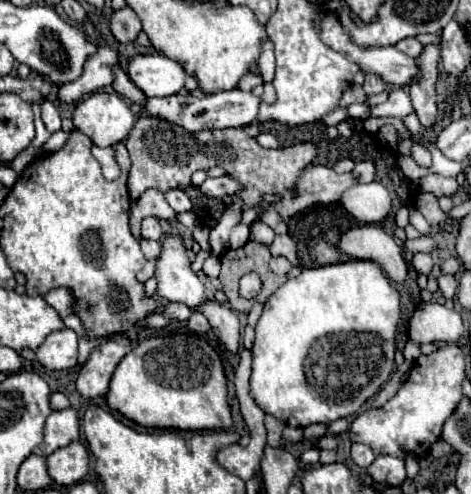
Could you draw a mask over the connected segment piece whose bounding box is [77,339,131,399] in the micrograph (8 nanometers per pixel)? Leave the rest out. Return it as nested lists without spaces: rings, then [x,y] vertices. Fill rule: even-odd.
[[[103,341],[97,345],[87,363],[81,367],[79,377],[77,377],[77,391],[85,399],[101,397],[109,389],[109,379],[117,367],[117,363],[131,351],[129,341]]]

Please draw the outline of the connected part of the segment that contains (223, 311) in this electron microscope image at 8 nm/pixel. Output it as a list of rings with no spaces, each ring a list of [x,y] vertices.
[[[207,301],[199,311],[207,317],[219,343],[229,353],[239,353],[239,337],[241,337],[239,329],[241,329],[241,325],[239,325],[237,315],[227,305],[219,305],[213,301]]]

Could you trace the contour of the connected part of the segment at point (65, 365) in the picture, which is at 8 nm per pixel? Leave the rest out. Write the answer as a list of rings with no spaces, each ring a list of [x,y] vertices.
[[[61,329],[47,335],[47,339],[37,349],[37,359],[45,369],[71,369],[77,365],[77,343],[79,337],[73,329]]]

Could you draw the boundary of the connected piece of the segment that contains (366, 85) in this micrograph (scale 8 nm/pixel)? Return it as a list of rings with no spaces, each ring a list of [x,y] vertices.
[[[365,73],[365,81],[363,81],[363,91],[371,97],[371,95],[377,95],[381,91],[387,89],[387,83],[379,77],[379,75],[369,75]]]

